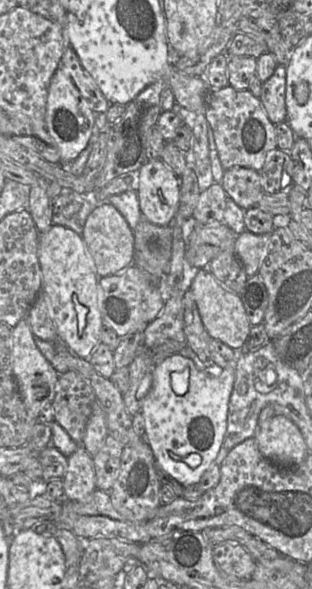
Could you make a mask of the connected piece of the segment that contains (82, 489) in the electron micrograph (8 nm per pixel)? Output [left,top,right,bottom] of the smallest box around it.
[63,446,97,502]

